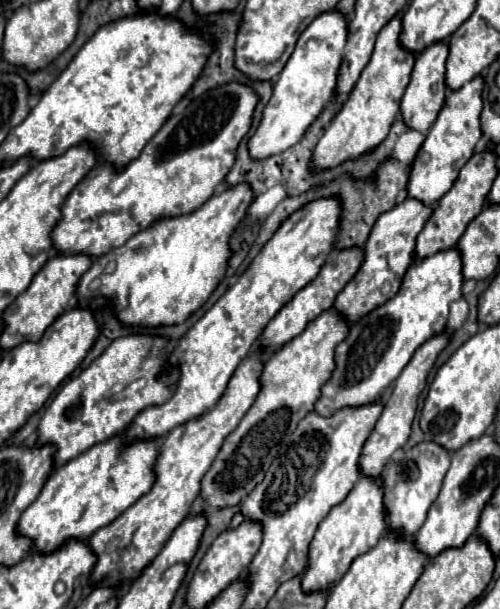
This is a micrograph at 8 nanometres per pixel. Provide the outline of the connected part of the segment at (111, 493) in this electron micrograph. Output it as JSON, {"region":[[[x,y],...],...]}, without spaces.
{"region":[[[113,437],[113,441],[95,445],[49,475],[39,497],[21,515],[17,535],[31,539],[31,549],[41,549],[41,553],[53,553],[53,549],[59,549],[69,537],[87,541],[97,529],[109,525],[109,521],[117,519],[151,489],[155,481],[155,459],[155,441],[135,441],[125,447],[121,437]]]}

